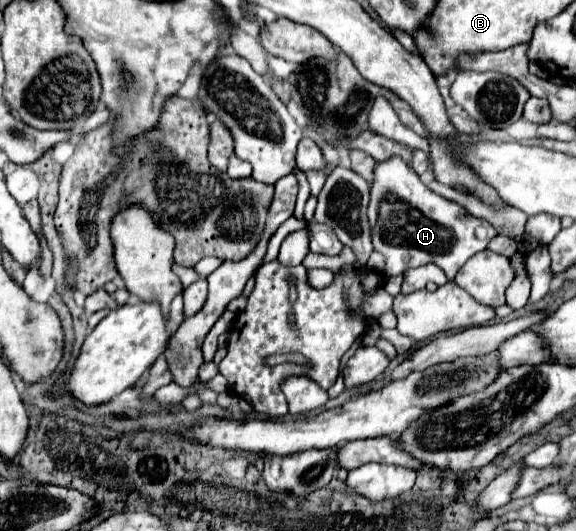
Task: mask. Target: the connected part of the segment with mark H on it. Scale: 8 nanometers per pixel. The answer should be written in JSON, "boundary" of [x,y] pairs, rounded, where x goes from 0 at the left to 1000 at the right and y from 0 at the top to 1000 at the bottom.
{"boundary":[[[679,294],[651,309],[648,320],[648,343],[644,343],[644,377],[637,388],[637,407],[641,407],[641,426],[644,426],[644,452],[648,452],[648,471],[668,482],[668,516],[672,520],[693,520],[707,505],[717,501],[734,501],[741,493],[755,493],[780,524],[780,531],[790,527],[790,516],[797,505],[828,475],[842,471],[849,452],[863,444],[863,429],[821,403],[814,403],[807,392],[800,392],[793,380],[780,380],[769,369],[755,365],[745,358],[727,328],[696,298],[696,294]]]}

